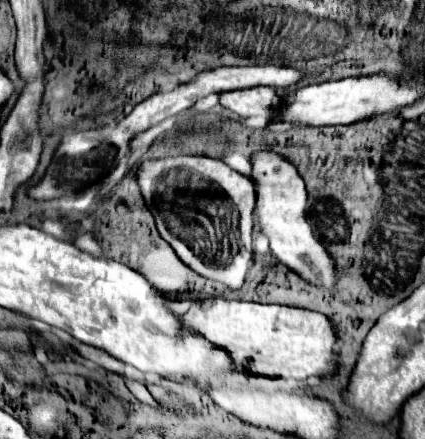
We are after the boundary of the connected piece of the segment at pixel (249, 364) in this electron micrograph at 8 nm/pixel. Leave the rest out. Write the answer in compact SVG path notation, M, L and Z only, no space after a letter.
M223 298L191 300L189 310L181 316L185 328L193 328L199 336L207 336L217 348L225 348L233 356L237 368L243 368L255 376L271 378L321 378L337 372L335 362L335 330L333 324L319 312L257 304L257 302L235 302Z

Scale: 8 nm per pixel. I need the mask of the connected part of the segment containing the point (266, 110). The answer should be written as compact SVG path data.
M257 86L257 88L221 92L219 102L225 110L231 110L243 118L261 116L265 120L271 120L275 114L275 104L279 102L279 96L269 86Z

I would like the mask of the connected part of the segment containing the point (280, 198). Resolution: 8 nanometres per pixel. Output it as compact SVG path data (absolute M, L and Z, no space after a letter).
M259 150L251 156L251 180L255 182L255 222L269 238L269 248L285 266L297 270L305 280L331 288L335 284L335 262L313 236L307 222L307 190L297 168L273 150Z

